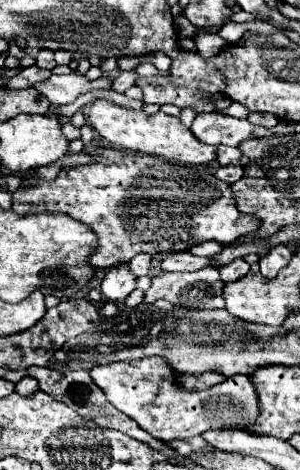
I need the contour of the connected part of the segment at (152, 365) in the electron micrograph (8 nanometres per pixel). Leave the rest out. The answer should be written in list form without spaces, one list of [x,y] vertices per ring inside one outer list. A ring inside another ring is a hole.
[[[147,357],[95,365],[91,377],[121,413],[135,419],[141,429],[159,441],[191,439],[209,429],[247,429],[259,417],[259,395],[249,375],[233,375],[207,391],[187,391],[165,359]]]

